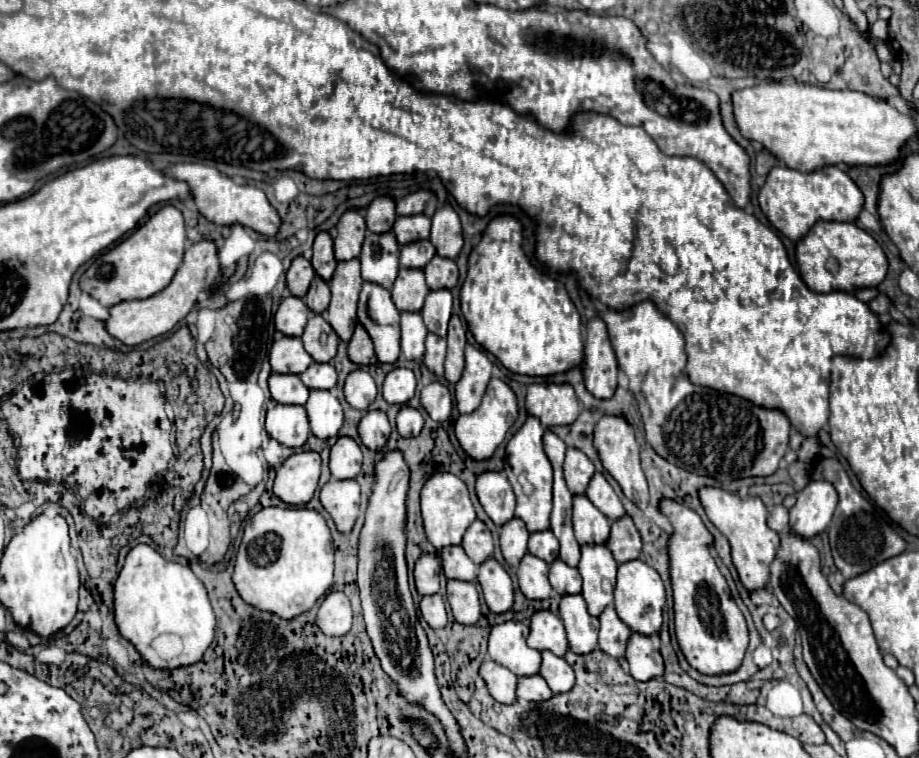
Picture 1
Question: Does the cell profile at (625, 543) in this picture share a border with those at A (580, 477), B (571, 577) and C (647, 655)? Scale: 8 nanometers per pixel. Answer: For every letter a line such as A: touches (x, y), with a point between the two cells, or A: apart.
A: apart
B: apart
C: apart

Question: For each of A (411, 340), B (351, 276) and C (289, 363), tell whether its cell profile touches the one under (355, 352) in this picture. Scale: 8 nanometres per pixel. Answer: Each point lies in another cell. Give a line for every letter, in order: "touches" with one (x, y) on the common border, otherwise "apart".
A: apart
B: touches (353, 332)
C: apart

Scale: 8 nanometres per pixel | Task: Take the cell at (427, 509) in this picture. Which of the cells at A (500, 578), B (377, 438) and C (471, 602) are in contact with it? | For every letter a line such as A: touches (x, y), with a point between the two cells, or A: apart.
A: apart
B: apart
C: apart

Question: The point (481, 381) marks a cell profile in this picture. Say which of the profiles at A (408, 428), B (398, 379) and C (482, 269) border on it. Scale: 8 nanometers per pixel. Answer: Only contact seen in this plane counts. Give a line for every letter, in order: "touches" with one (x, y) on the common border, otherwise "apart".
A: apart
B: apart
C: touches (479, 347)

